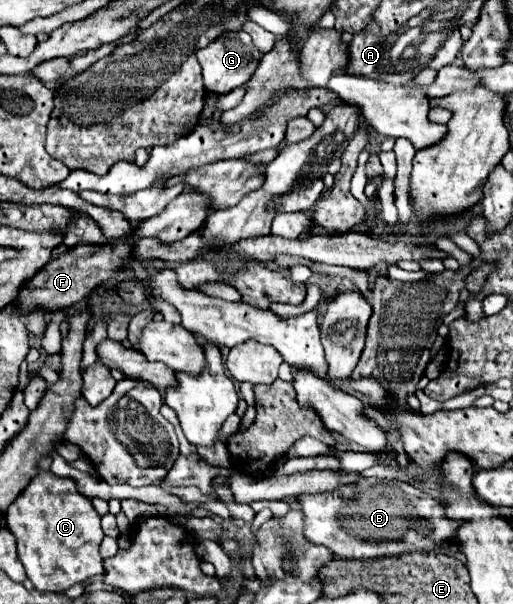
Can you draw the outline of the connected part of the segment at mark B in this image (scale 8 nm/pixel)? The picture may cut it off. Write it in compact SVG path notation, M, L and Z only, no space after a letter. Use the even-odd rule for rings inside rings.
M362 477L358 483L344 485L332 493L302 495L300 505L306 521L304 535L312 543L328 547L340 559L378 559L412 551L438 551L442 541L454 539L456 527L460 527L460 521L448 519L444 515L444 505L440 505L436 499L430 499L430 495L426 495L420 487L402 481L380 483L376 477Z

